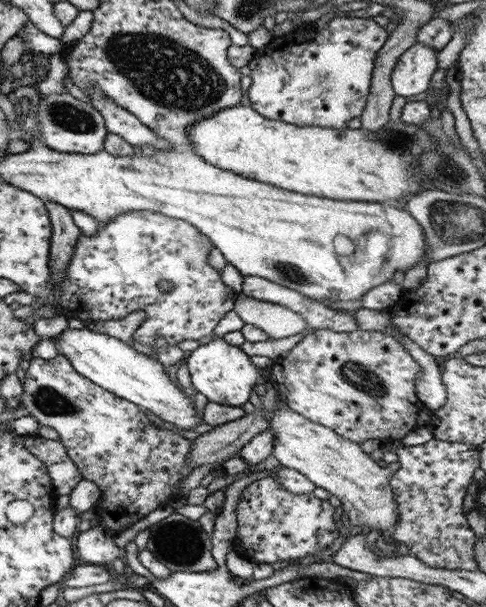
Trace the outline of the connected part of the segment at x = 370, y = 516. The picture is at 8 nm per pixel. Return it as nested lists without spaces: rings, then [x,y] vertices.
[[[283,406],[272,411],[272,417],[268,420],[268,429],[273,434],[273,445],[270,454],[279,461],[280,465],[287,469],[294,469],[304,475],[315,487],[325,489],[330,495],[334,495],[340,501],[341,513],[352,526],[362,525],[363,531],[380,529],[388,534],[397,519],[396,503],[392,489],[389,487],[389,476],[396,471],[395,463],[379,466],[369,454],[359,448],[360,444],[341,438],[331,429],[323,425],[313,423],[302,415],[295,413],[291,408]]]

